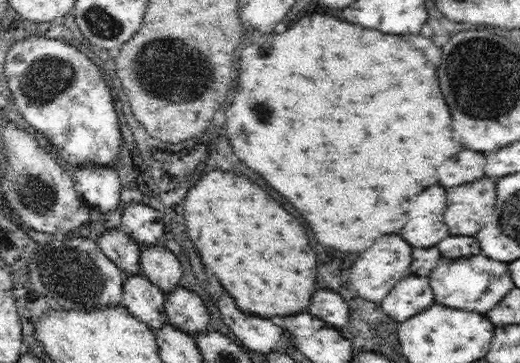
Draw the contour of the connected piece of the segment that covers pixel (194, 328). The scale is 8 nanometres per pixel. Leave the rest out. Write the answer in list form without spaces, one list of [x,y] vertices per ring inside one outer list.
[[[180,285],[166,295],[164,311],[168,316],[168,322],[182,332],[187,332],[197,342],[197,333],[208,330],[209,312],[201,296],[187,287]]]

